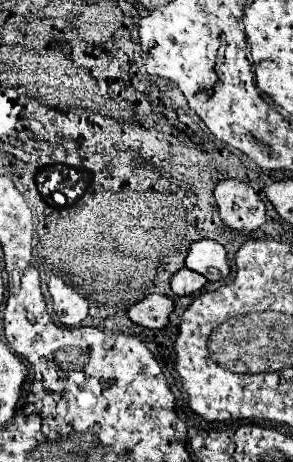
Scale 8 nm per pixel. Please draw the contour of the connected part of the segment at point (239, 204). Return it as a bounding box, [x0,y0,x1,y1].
[215,180,265,232]

